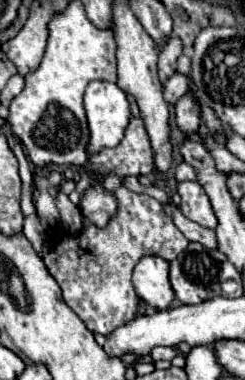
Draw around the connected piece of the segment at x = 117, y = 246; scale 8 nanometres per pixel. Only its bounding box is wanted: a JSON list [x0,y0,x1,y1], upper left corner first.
[45,175,189,335]

